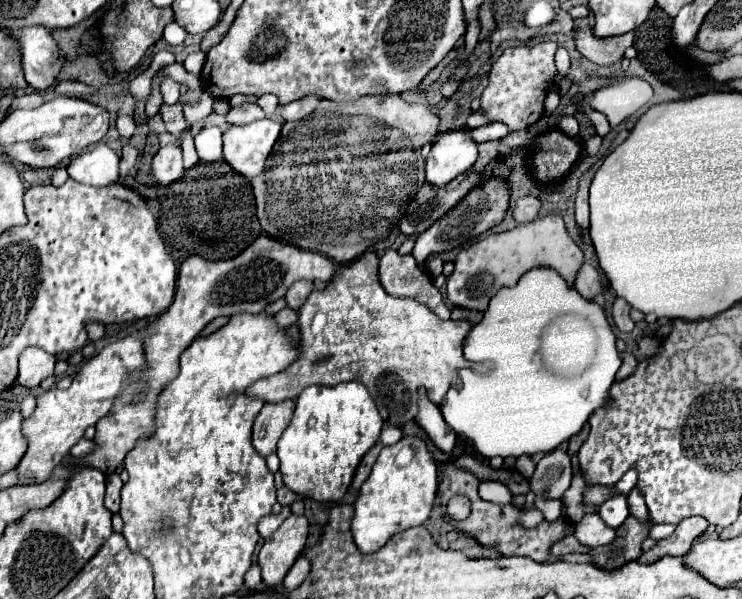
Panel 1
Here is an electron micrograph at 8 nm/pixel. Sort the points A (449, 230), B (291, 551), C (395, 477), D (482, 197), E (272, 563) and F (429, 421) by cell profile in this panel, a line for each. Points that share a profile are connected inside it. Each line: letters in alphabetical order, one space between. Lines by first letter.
A D
B E
C
F

